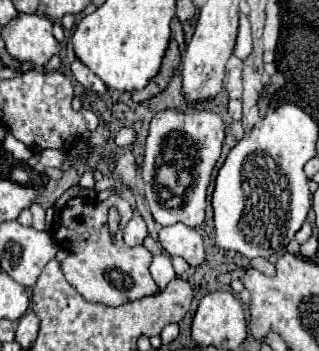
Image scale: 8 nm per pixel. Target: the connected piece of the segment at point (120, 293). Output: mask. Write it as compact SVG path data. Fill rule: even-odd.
M112 195L100 203L84 199L84 197L72 197L64 205L64 209L60 209L58 221L52 229L52 237L58 241L60 247L62 247L62 241L66 241L64 243L66 259L60 263L62 273L68 279L68 283L86 301L116 307L116 305L124 305L128 301L134 301L146 295L154 295L158 291L158 285L148 271L152 253L144 245L128 247L123 241L122 230L130 221L130 217L132 217L130 203L118 195ZM110 207L116 207L122 215L115 239L110 237L108 223L106 223Z

